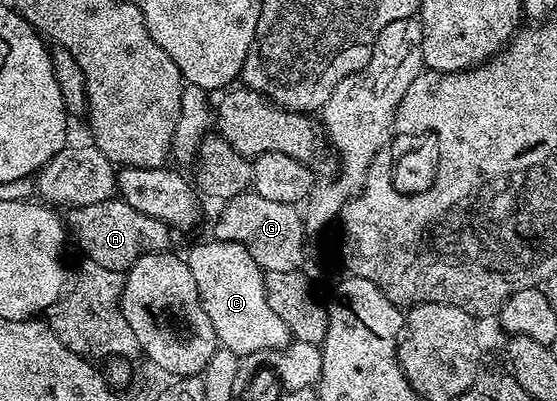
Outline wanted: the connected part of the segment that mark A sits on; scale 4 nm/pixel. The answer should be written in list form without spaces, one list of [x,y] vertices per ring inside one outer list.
[[[120,197],[69,208],[65,212],[64,222],[69,234],[78,238],[83,251],[81,254],[85,258],[96,261],[96,265],[104,265],[104,269],[123,273],[129,271],[136,261],[140,261],[140,257],[157,251],[169,252],[170,242],[175,235],[167,223],[156,221],[156,217],[148,217],[148,213],[140,213],[140,209],[132,209],[132,205],[128,205]]]

